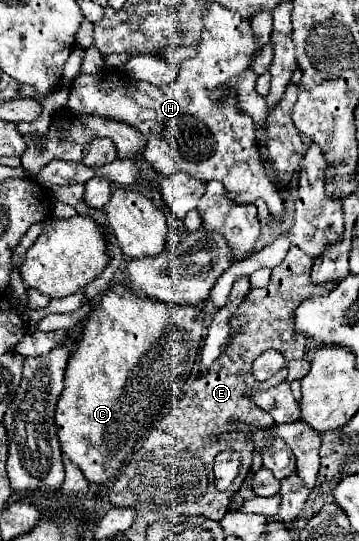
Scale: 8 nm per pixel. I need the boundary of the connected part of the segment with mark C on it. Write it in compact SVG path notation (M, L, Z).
M114 284L102 296L96 310L90 312L80 336L80 344L70 356L64 390L56 404L56 430L62 448L62 456L76 464L84 478L94 484L104 484L120 472L124 460L132 448L156 428L156 420L174 408L184 396L184 386L192 376L192 368L198 356L200 340L204 336L204 316L196 308L184 308L178 304L160 304L158 300L144 300L144 296L132 296L124 284Z

